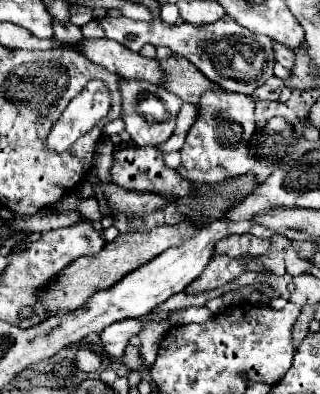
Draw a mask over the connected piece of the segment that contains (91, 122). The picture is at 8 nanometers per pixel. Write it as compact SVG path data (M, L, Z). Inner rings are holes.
M91 80L77 94L47 136L47 148L61 154L69 150L77 138L87 134L111 110L111 92L103 80Z

